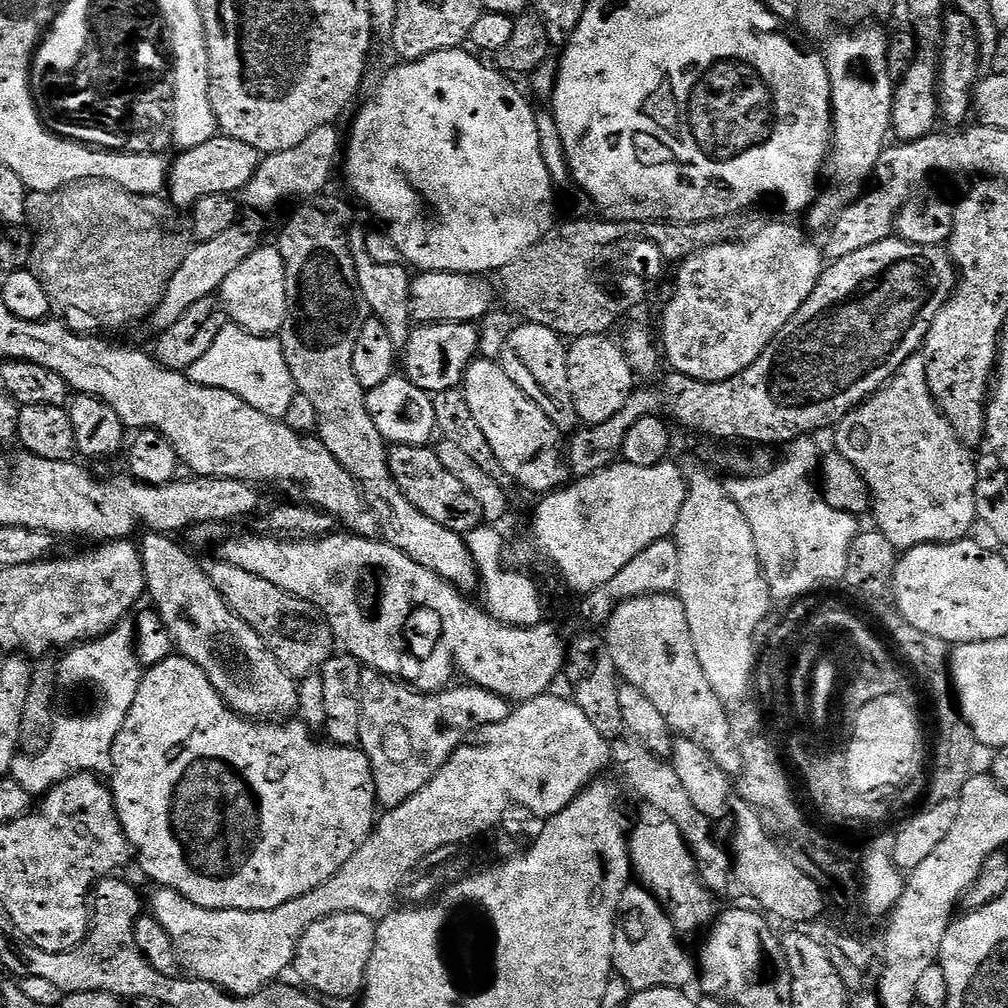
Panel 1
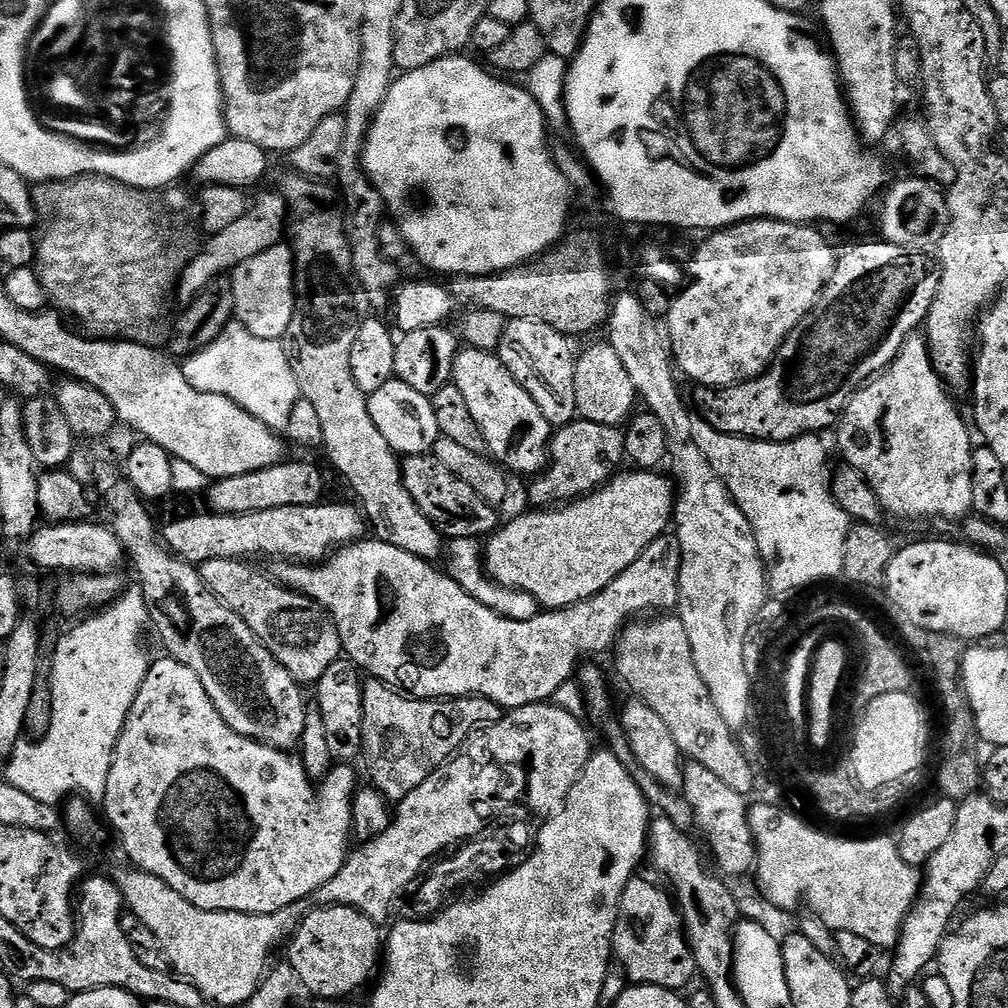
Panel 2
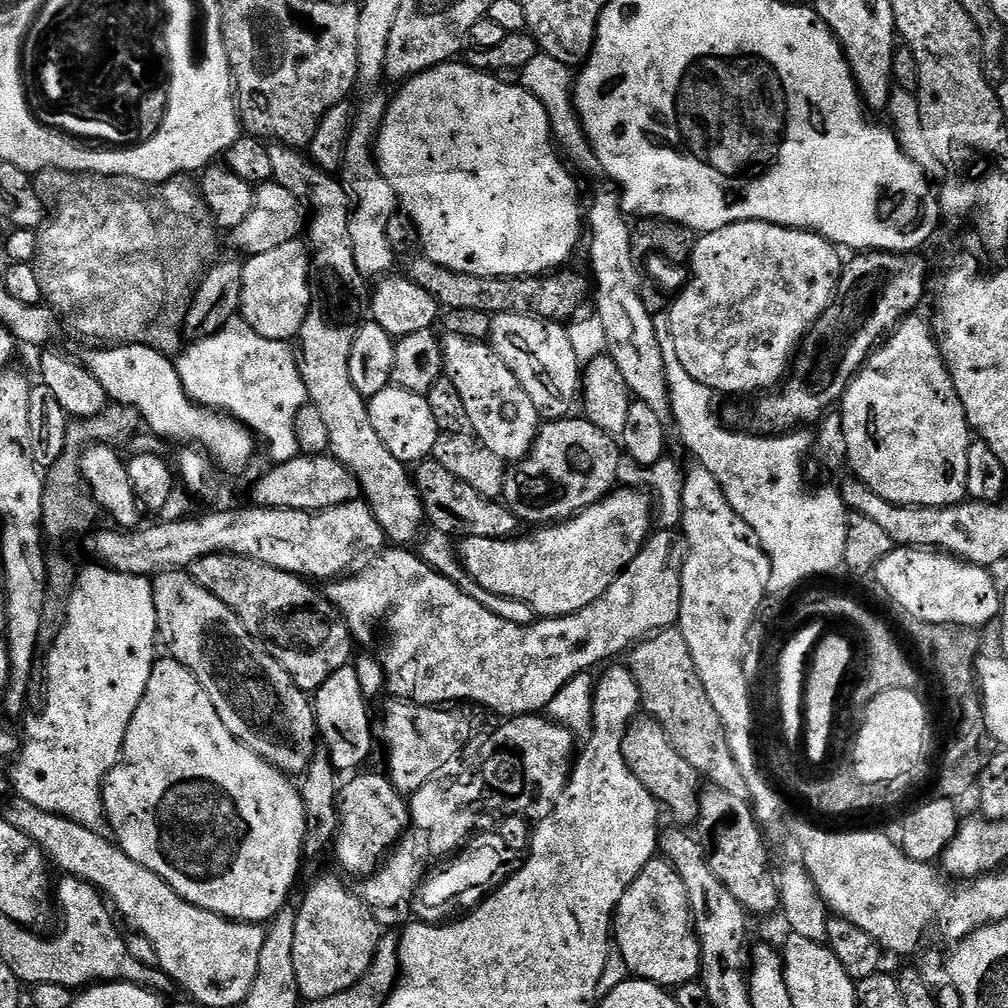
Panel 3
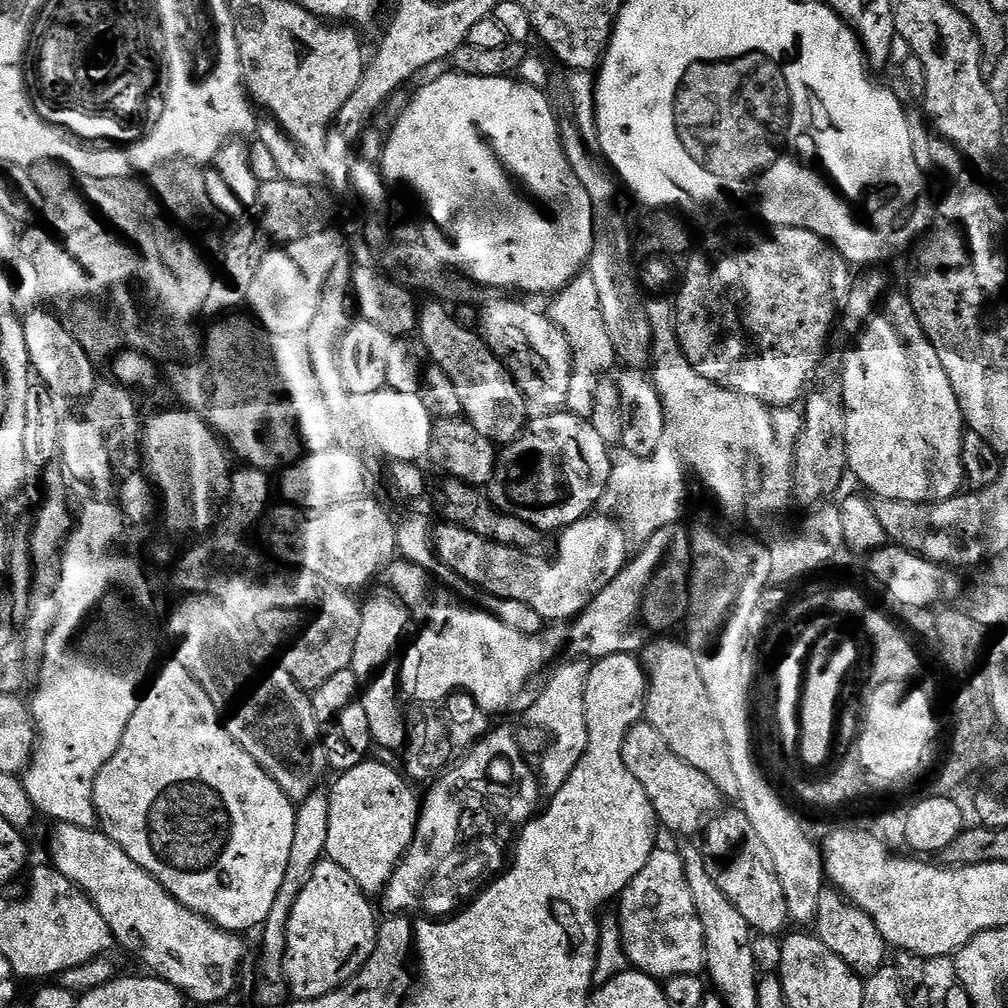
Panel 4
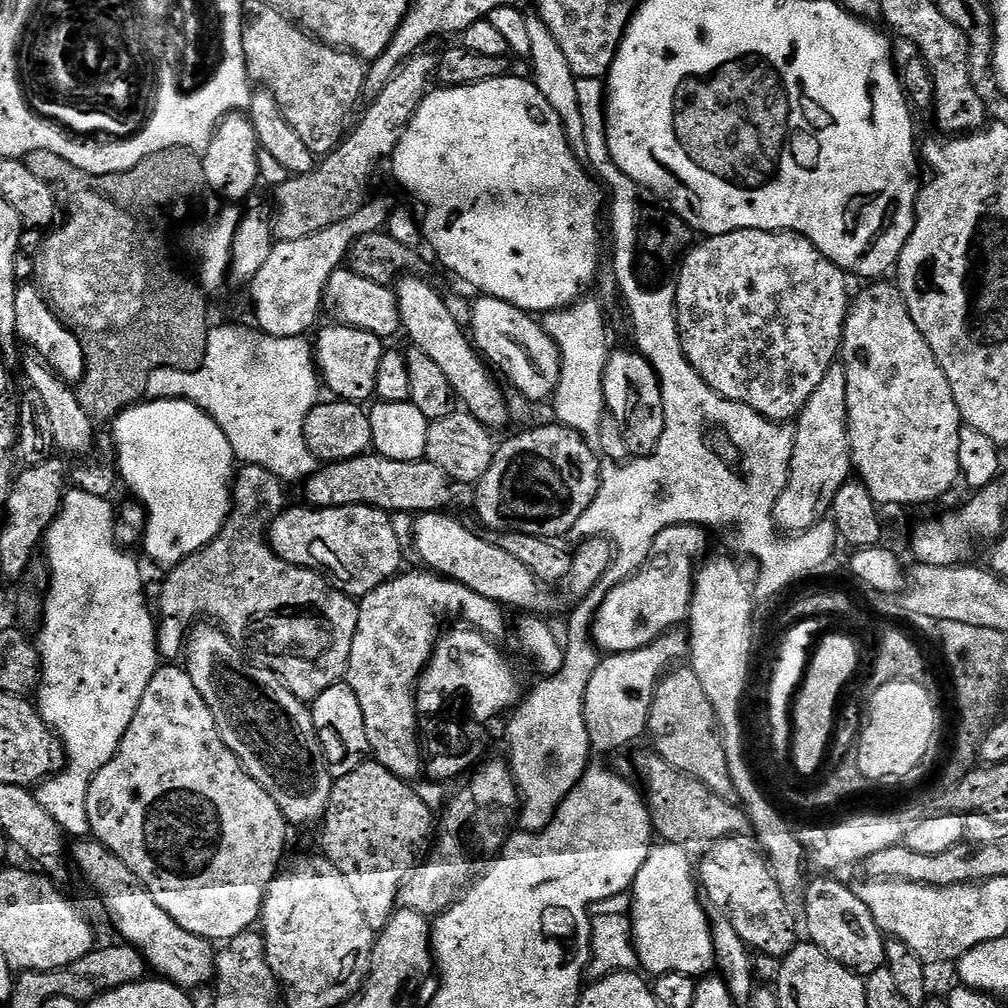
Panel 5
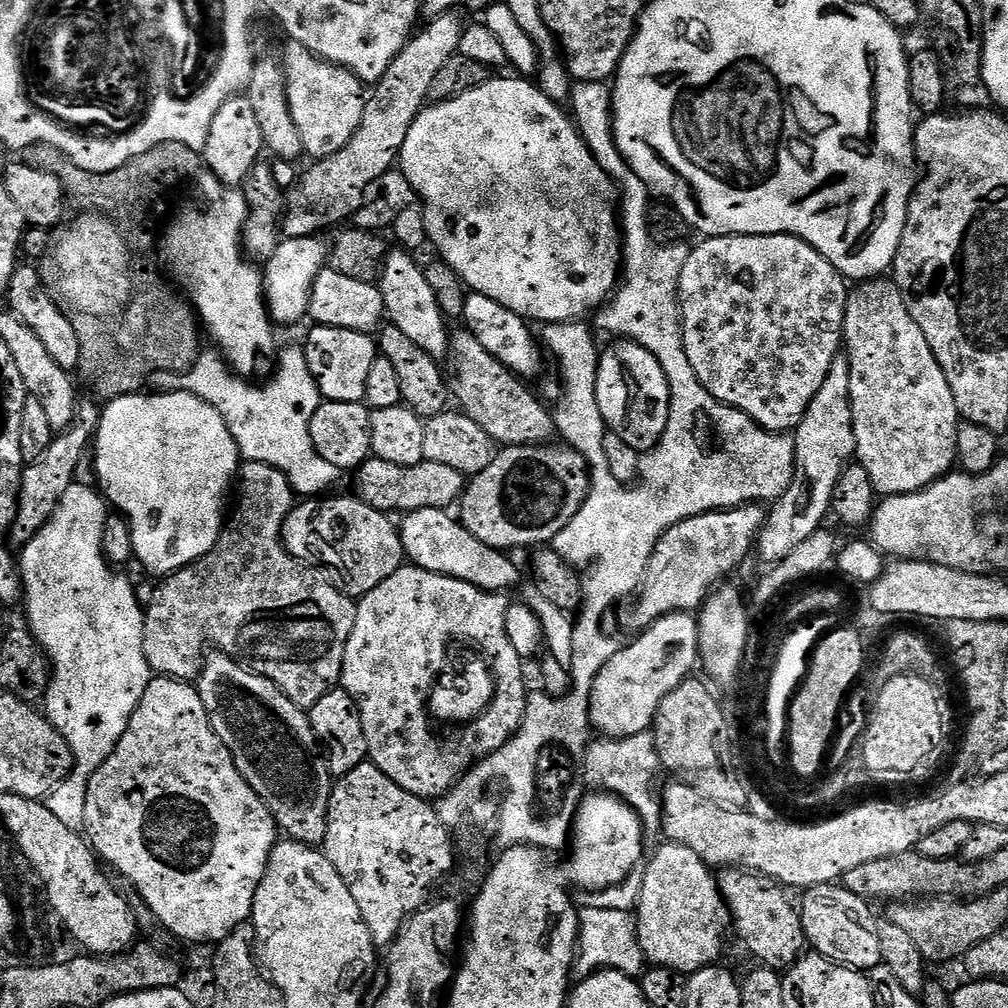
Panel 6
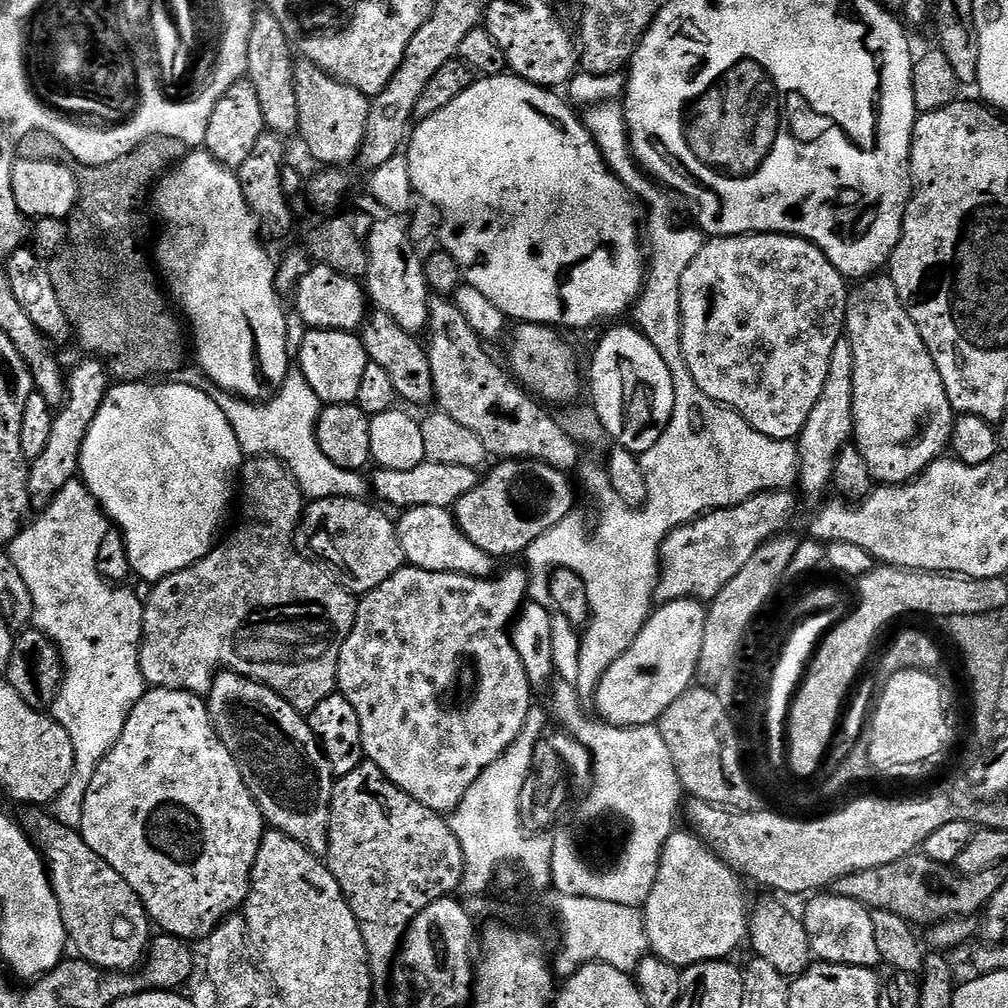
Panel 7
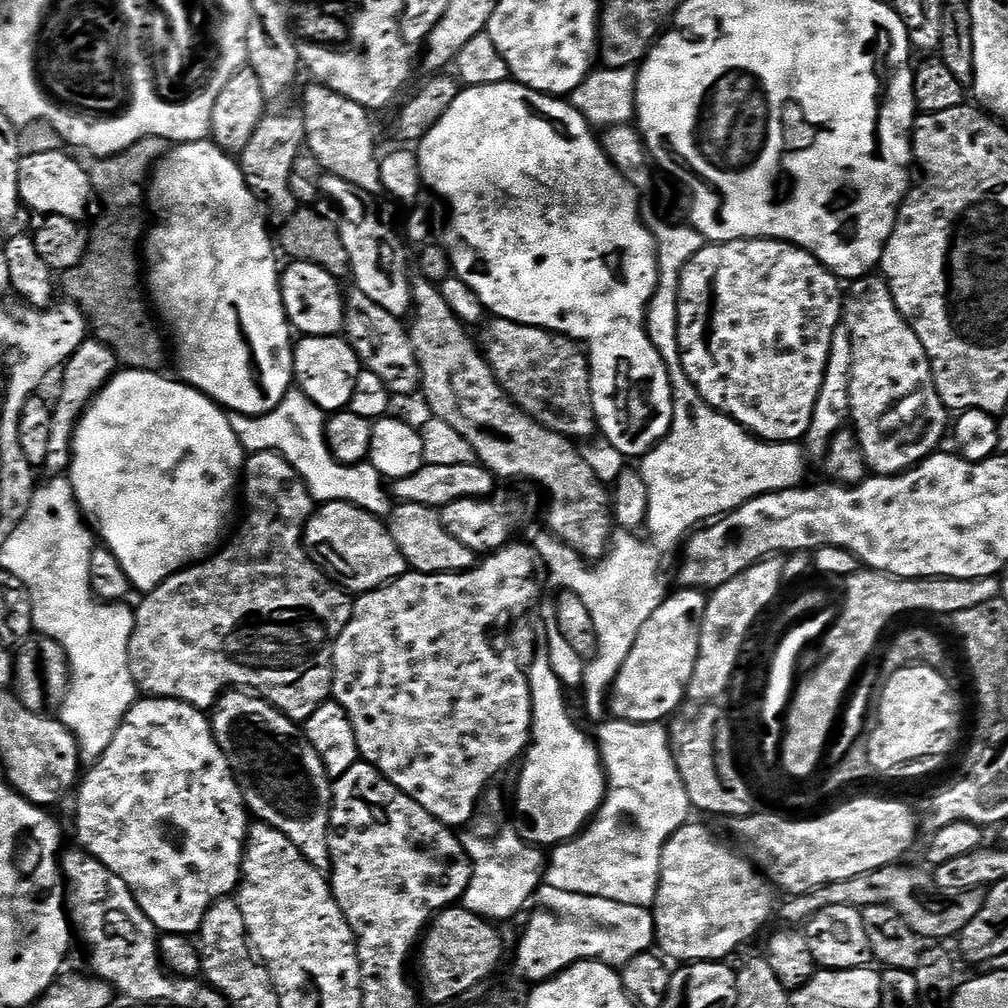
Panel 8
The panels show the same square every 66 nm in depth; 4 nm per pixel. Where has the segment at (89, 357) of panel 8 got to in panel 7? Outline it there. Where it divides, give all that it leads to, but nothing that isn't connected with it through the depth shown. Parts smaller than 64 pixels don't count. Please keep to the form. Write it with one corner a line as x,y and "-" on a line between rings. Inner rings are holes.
84,358
73,372
67,373
64,403
54,415
54,426
50,429
50,438
46,447
42,449
42,454
38,454
38,458
31,461
28,469
28,494
33,509
47,508
48,503
58,494
58,490
66,486
66,482
77,479
86,434
94,418
98,418
98,410
102,410
102,402
108,396
109,387
109,370
100,359

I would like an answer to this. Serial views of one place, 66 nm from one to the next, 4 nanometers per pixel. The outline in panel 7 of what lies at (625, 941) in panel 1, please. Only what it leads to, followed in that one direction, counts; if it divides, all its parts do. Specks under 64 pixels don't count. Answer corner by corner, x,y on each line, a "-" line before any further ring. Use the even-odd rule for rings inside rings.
688,830
680,831
673,831
670,839
664,844
658,876
650,890
650,898
646,898
642,906
642,913
651,955
683,970
692,964
704,964
707,960
728,960
731,952
740,943
745,943
750,904
744,901
745,881
733,872
730,866
719,860
699,836

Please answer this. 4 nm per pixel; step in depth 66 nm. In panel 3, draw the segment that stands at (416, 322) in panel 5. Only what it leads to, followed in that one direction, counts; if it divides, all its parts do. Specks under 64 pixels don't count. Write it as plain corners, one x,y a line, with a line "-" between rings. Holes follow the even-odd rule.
445,335
442,340
444,358
443,375
454,382
462,403
466,406
469,429
480,443
485,444
498,458
505,462
521,460
532,448
536,435
540,433
542,417
530,402
530,394
522,390
518,378
498,358
491,343

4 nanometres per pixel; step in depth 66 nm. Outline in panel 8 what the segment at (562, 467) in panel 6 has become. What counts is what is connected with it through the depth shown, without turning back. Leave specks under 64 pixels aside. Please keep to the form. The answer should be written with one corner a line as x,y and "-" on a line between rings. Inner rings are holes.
508,492
504,500
497,498
452,498
447,501
438,515
446,534
458,538
462,546
477,554
491,554
503,548
513,539
512,536
532,516
536,496
532,492

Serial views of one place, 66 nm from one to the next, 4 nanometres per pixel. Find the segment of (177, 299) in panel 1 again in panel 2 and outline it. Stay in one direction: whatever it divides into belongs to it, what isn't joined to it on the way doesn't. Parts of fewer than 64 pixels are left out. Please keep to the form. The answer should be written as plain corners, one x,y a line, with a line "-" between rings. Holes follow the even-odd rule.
279,191
262,193
254,200
254,206
249,207
248,213
238,218
238,222
233,222
229,228
222,230
222,234
208,236
203,241
200,251
180,276
179,303
181,300
181,305
193,304
215,280
227,277
232,269
242,266
242,262
250,262
250,258
262,254
262,250
270,250
275,244
281,243
285,239
289,224
288,204

